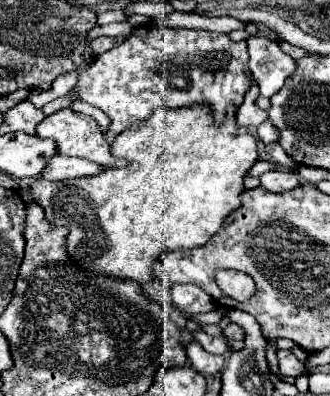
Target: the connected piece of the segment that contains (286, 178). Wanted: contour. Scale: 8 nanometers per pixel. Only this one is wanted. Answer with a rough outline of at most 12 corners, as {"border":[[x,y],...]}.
{"border":[[274,170],[260,176],[262,188],[286,192],[300,186],[292,170]]}

